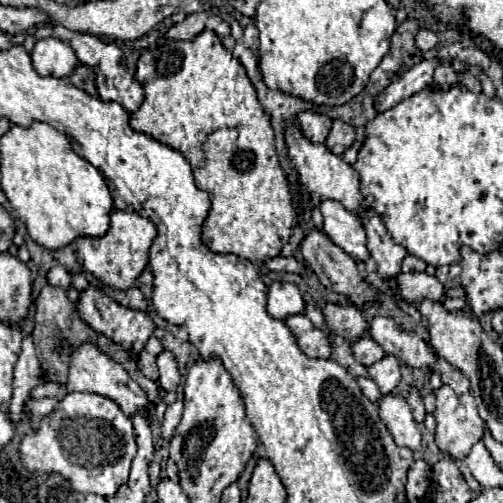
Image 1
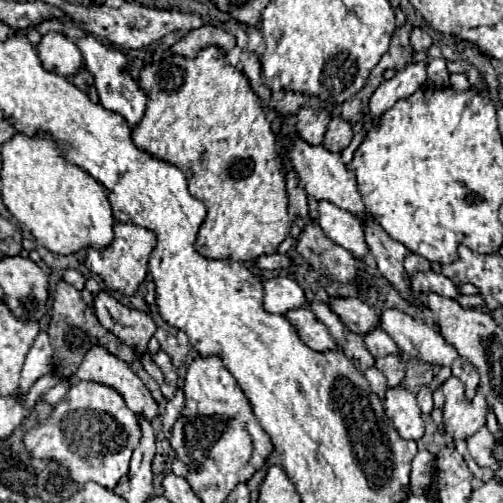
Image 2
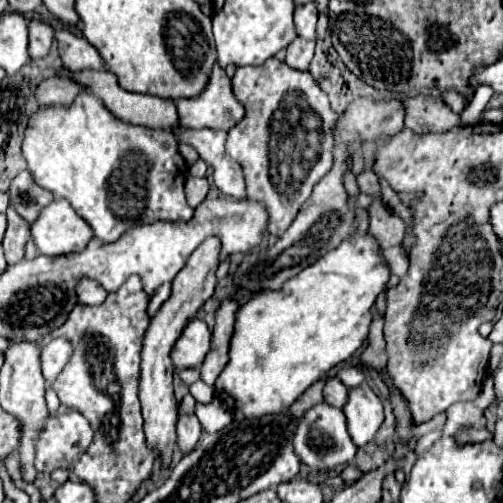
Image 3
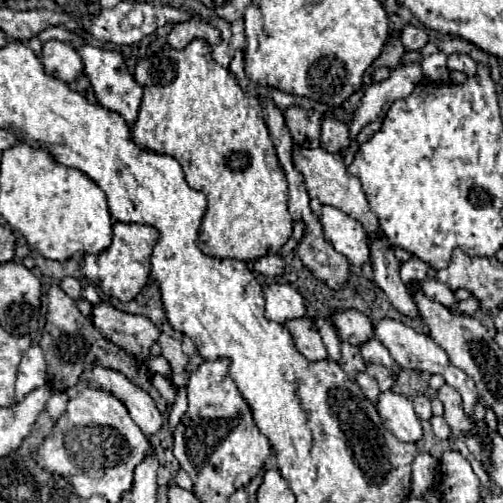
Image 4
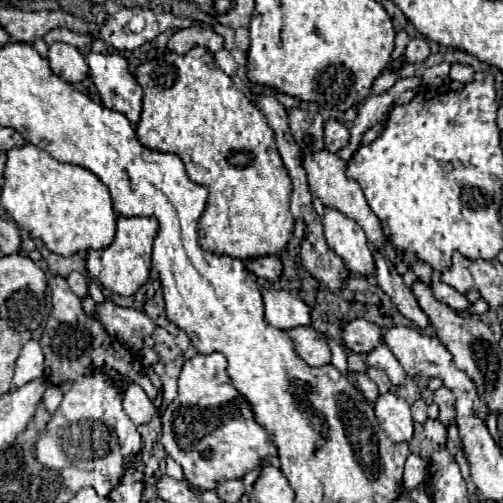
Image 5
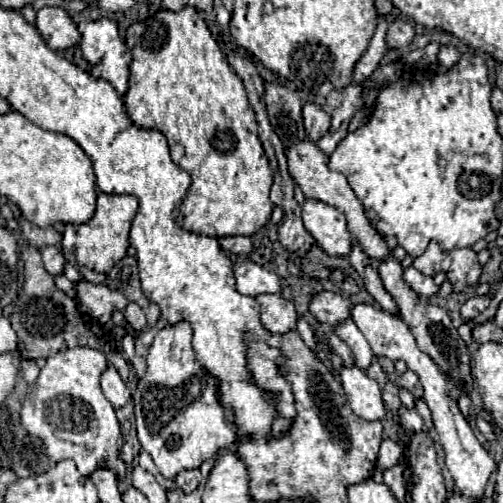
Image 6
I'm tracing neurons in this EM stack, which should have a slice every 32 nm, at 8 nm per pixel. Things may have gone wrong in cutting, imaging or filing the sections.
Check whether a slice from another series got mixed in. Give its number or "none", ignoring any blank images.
3

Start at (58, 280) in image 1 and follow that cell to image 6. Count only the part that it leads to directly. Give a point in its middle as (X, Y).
(52, 259)

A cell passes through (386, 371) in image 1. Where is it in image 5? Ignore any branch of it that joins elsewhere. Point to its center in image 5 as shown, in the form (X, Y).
(379, 377)

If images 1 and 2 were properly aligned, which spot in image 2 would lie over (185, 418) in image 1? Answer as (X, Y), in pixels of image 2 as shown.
(186, 414)

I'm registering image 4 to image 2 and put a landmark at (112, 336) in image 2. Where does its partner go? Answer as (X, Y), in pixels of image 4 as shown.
(110, 345)

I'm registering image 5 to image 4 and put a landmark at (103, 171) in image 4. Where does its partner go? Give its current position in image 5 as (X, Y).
(106, 167)

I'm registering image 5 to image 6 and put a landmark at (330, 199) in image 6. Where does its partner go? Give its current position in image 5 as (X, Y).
(348, 211)

